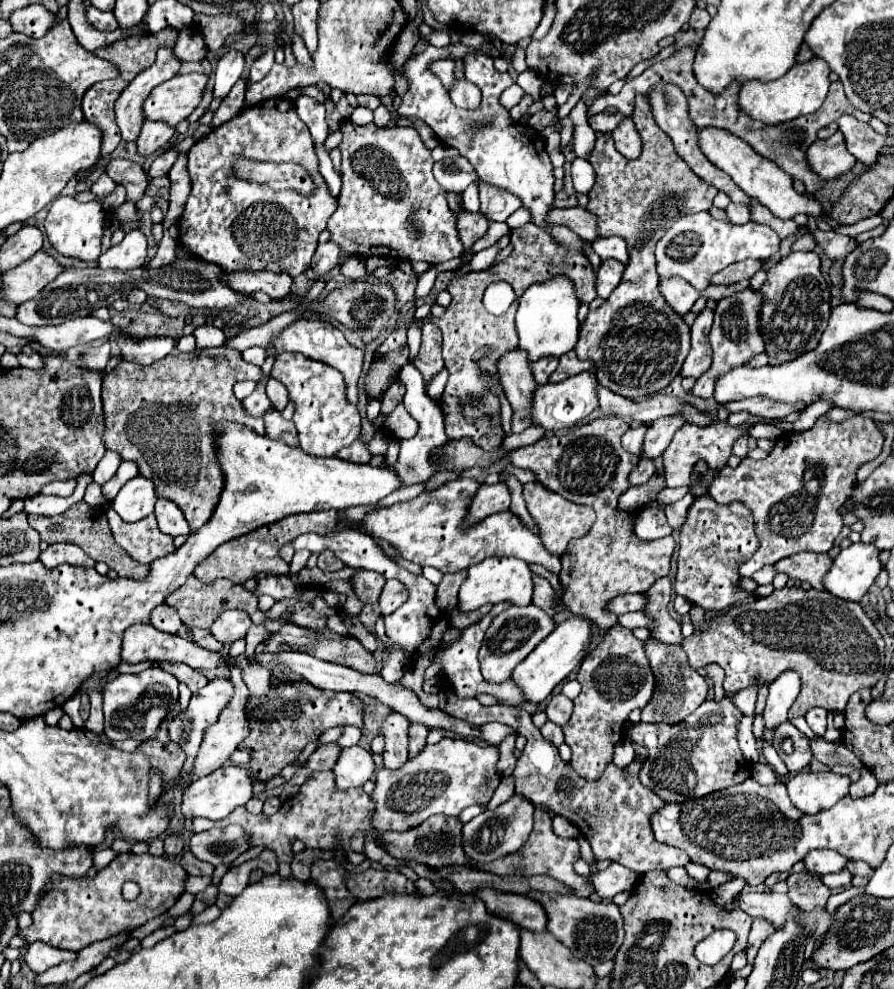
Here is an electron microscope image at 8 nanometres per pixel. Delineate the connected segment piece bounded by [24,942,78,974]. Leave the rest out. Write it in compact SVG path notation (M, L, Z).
M32 942L26 946L26 954L24 954L24 960L28 962L28 966L34 970L34 972L44 972L64 960L76 960L76 952L70 952L70 950L62 950L62 948L54 948L50 944L44 944L44 942Z

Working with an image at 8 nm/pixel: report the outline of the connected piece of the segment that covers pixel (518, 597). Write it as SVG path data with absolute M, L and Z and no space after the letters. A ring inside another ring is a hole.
M506 556L486 558L486 562L472 566L468 570L468 578L462 582L458 592L458 606L462 612L478 610L484 604L498 604L504 600L512 600L516 606L526 606L532 602L532 590L534 590L532 570L524 560Z

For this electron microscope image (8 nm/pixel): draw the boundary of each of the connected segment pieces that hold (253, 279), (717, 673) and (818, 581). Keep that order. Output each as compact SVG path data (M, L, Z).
M258 272L258 274L226 274L226 282L236 292L251 294L262 291L280 300L290 294L292 276L286 272Z
M708 664L704 670L706 670L706 676L714 682L714 690L716 690L714 700L720 700L720 698L726 694L724 688L722 688L722 682L724 682L724 670L722 670L718 664Z
M806 552L806 554L782 558L782 562L776 562L774 566L778 572L788 574L792 580L800 580L800 582L806 580L812 584L814 590L824 590L822 580L832 566L832 558L828 554Z

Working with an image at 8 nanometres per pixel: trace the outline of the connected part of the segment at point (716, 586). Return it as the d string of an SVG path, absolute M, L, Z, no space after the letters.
M710 494L694 498L688 518L680 530L680 550L678 550L678 574L674 590L684 596L690 604L704 608L706 612L722 612L732 604L742 602L752 596L752 592L738 586L738 568L754 556L760 542L754 532L752 510L742 502L718 504Z

